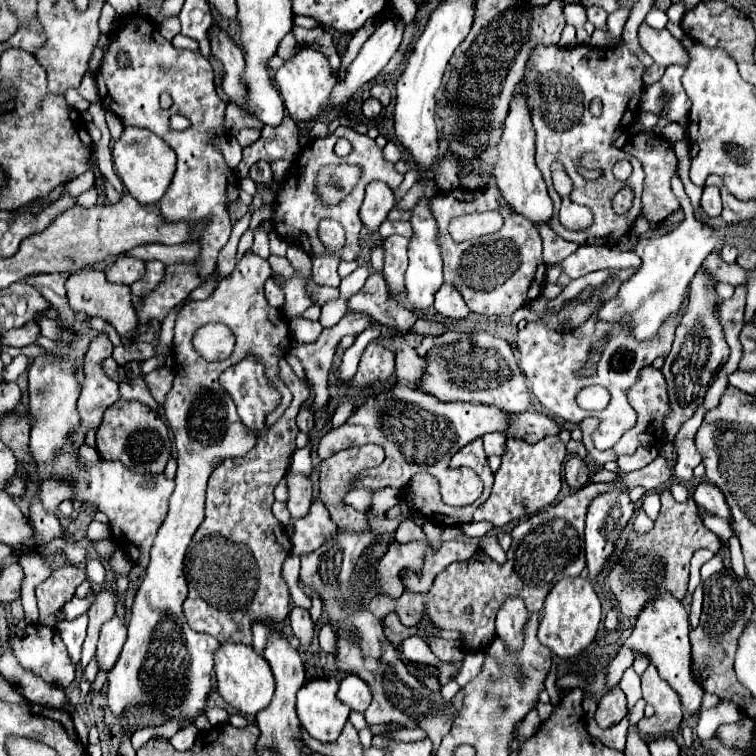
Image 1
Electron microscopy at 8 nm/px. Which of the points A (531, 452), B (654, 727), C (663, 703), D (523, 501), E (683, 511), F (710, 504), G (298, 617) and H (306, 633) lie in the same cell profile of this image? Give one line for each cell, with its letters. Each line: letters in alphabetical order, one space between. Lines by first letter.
A D
B C
E
F
G H

